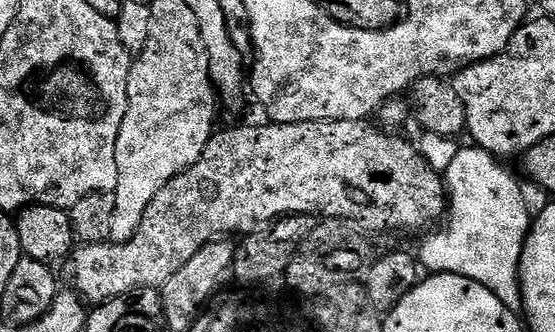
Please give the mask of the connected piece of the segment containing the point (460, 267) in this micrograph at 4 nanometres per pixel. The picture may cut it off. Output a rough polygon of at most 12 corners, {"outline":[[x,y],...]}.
{"outline":[[459,147],[420,264],[514,312],[532,219],[499,157]]}

